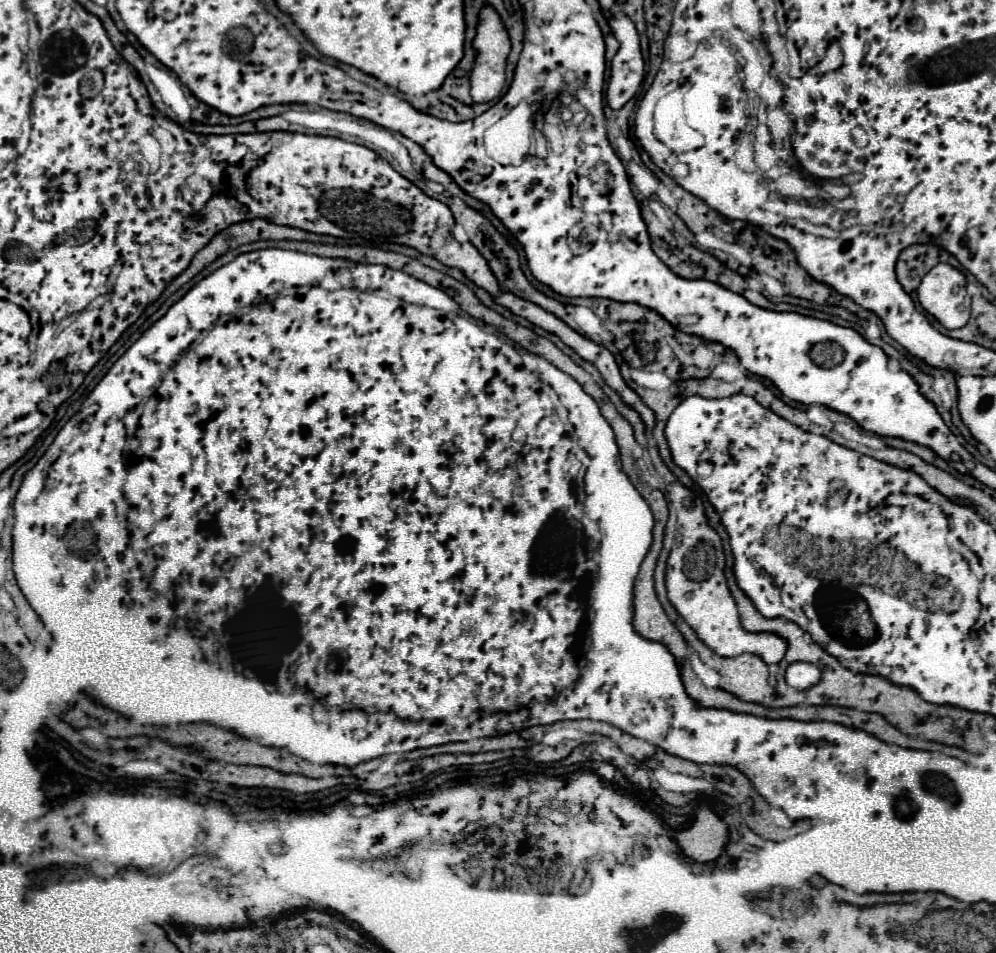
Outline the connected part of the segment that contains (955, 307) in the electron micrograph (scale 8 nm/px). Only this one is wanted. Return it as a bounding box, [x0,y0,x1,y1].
[918,264,970,328]

